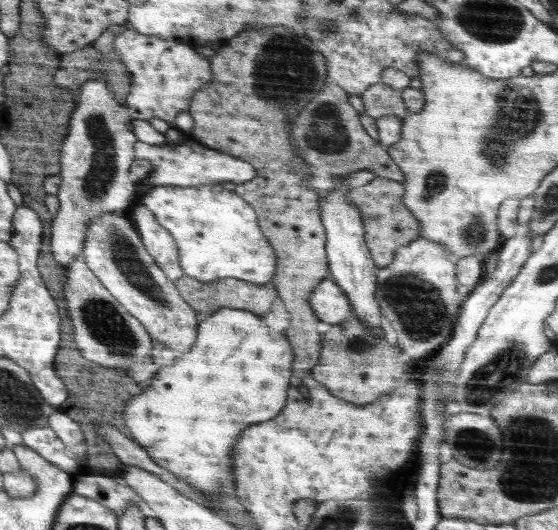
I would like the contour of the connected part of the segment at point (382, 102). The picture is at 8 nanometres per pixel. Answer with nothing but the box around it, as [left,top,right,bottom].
[361,82,407,121]

